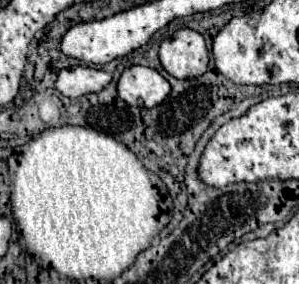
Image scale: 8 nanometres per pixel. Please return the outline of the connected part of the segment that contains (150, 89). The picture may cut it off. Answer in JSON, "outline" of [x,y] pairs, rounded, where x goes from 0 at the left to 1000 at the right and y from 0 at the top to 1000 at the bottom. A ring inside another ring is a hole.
{"outline":[[[421,236],[395,278],[395,335],[455,377],[522,377],[569,327],[569,292],[508,236]]]}

